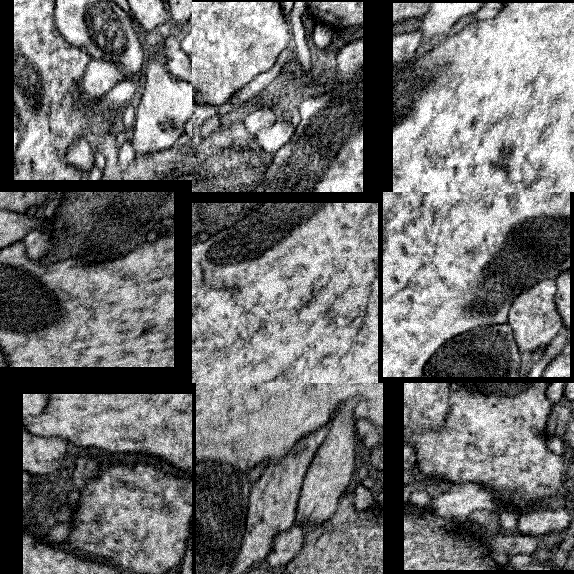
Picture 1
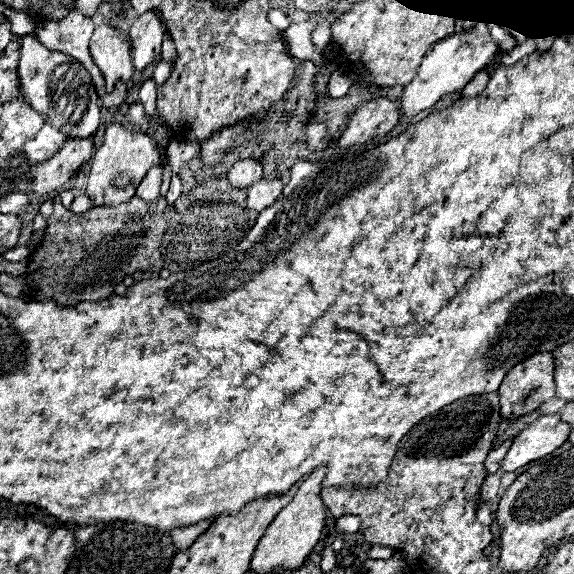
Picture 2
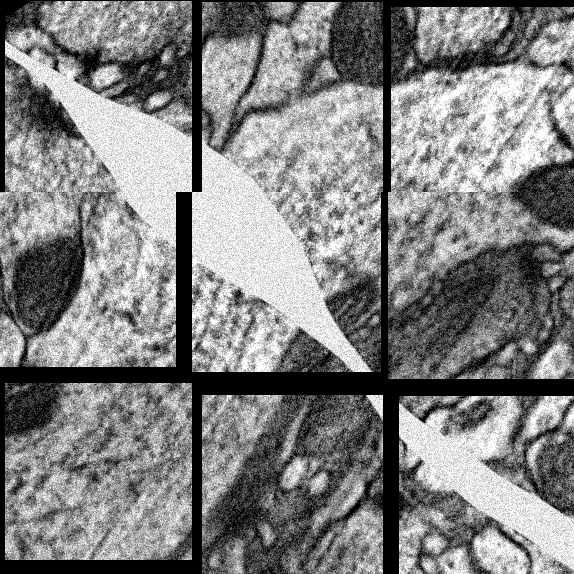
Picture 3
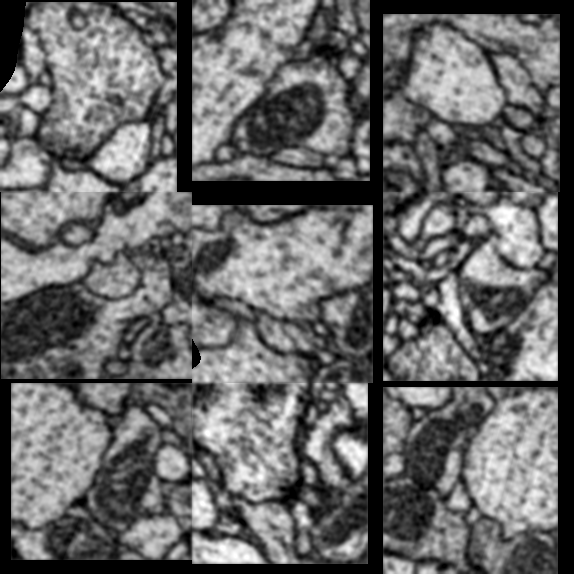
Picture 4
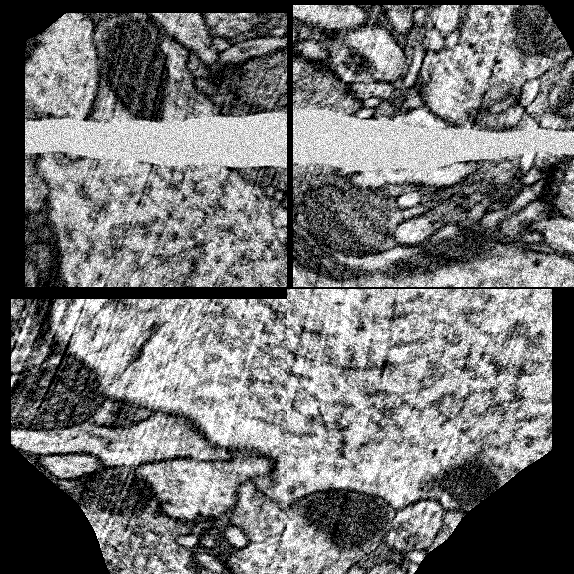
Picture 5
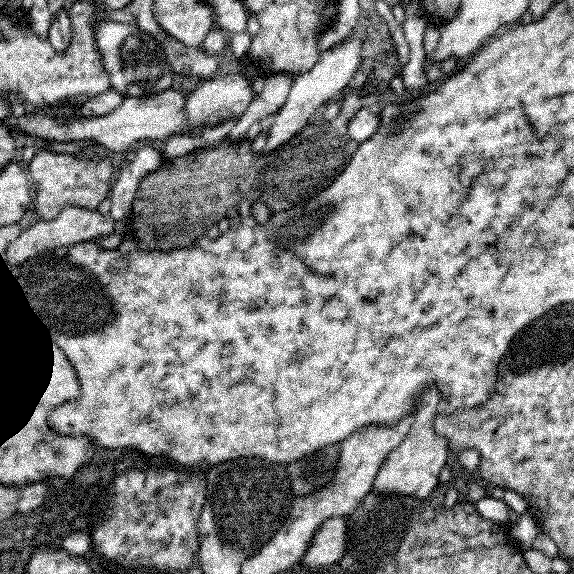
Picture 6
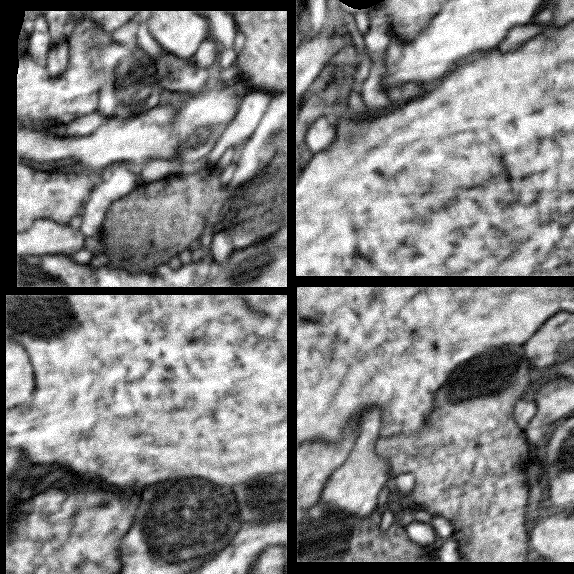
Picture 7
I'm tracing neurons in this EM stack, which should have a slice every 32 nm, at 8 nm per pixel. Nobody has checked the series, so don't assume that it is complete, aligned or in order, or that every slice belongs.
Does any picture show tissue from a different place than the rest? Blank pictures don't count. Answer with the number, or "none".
4

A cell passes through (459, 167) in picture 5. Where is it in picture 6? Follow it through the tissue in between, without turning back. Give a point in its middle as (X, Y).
(309, 93)

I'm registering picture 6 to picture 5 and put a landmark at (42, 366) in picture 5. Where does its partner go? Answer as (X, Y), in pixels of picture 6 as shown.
(211, 487)

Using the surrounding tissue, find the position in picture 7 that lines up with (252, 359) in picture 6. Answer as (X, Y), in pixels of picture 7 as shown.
(191, 386)

